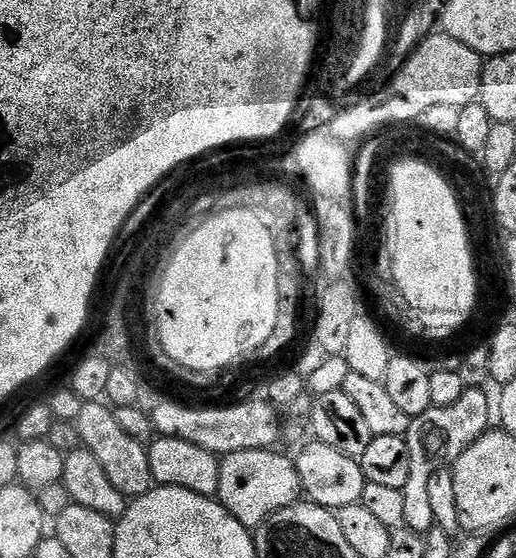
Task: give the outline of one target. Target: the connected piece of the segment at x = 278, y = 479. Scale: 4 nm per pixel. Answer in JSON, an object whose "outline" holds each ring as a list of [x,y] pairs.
{"outline":[[[252,449],[221,456],[219,503],[246,527],[257,529],[272,513],[299,502],[302,486],[291,456],[277,455],[277,450]]]}

